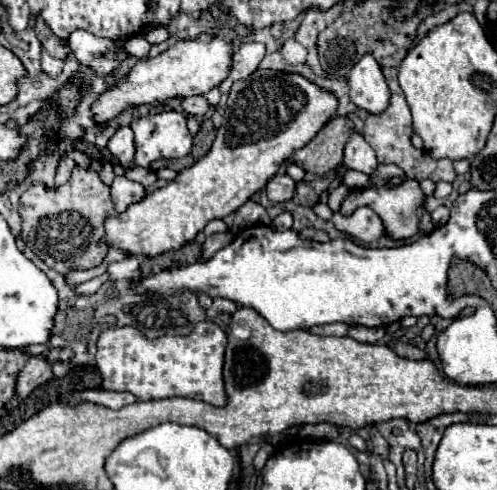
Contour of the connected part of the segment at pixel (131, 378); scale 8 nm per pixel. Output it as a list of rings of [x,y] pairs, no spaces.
[[[210,320],[198,324],[190,336],[160,336],[156,340],[144,338],[144,334],[132,326],[112,326],[100,332],[96,346],[102,390],[126,390],[138,396],[138,400],[202,396],[202,400],[212,406],[226,404],[222,382],[226,332]]]

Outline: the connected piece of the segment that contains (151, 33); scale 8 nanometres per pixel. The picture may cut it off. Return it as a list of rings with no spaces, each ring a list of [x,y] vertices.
[[[152,28],[144,34],[144,38],[150,42],[150,44],[158,44],[158,42],[164,42],[166,38],[170,36],[170,32],[166,28]]]

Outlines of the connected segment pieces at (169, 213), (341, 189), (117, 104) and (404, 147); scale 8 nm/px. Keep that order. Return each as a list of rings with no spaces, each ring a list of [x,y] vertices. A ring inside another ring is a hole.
[[[258,68],[250,78],[232,84],[224,114],[226,124],[220,126],[210,152],[202,156],[194,166],[182,170],[176,176],[176,180],[172,180],[168,186],[154,190],[152,194],[146,196],[146,200],[140,200],[138,204],[132,204],[126,212],[106,220],[104,242],[122,248],[134,256],[138,254],[158,256],[162,252],[182,248],[182,244],[194,240],[196,234],[204,230],[204,226],[210,220],[228,216],[230,212],[238,210],[246,200],[250,200],[250,196],[260,192],[270,180],[270,176],[276,174],[280,164],[292,152],[306,146],[322,130],[322,126],[334,116],[336,108],[338,108],[338,98],[332,92],[306,80],[302,74]]]
[[[338,184],[334,190],[330,190],[330,198],[328,198],[330,210],[338,212],[338,210],[340,210],[340,204],[342,204],[342,200],[348,196],[348,192],[350,192],[350,188],[344,186],[344,184]]]
[[[212,38],[208,42],[202,40],[178,40],[174,46],[170,46],[166,52],[162,52],[156,58],[144,58],[140,60],[130,74],[124,76],[120,84],[106,90],[98,96],[98,100],[92,104],[92,114],[96,124],[106,124],[110,118],[118,116],[126,106],[138,106],[138,104],[156,104],[170,98],[186,98],[196,94],[206,94],[214,86],[220,86],[230,68],[232,68],[232,42],[222,38]]]
[[[384,68],[384,76],[386,76],[386,82],[390,86],[390,106],[372,116],[370,122],[372,124],[364,124],[364,138],[366,142],[372,146],[372,150],[376,152],[376,158],[380,164],[396,164],[404,170],[404,174],[408,178],[414,178],[414,180],[426,180],[430,178],[432,182],[454,182],[456,178],[456,170],[454,170],[454,162],[450,158],[442,158],[442,160],[432,160],[424,150],[416,150],[410,142],[412,138],[412,116],[410,116],[410,108],[406,104],[406,98],[404,98],[404,92],[402,88],[398,86],[398,78],[396,78],[396,68]]]

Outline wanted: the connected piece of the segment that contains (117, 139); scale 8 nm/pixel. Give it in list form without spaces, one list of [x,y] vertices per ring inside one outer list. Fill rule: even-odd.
[[[130,126],[116,128],[114,136],[108,140],[108,150],[122,166],[132,164],[132,160],[134,160],[134,132],[130,130]]]

